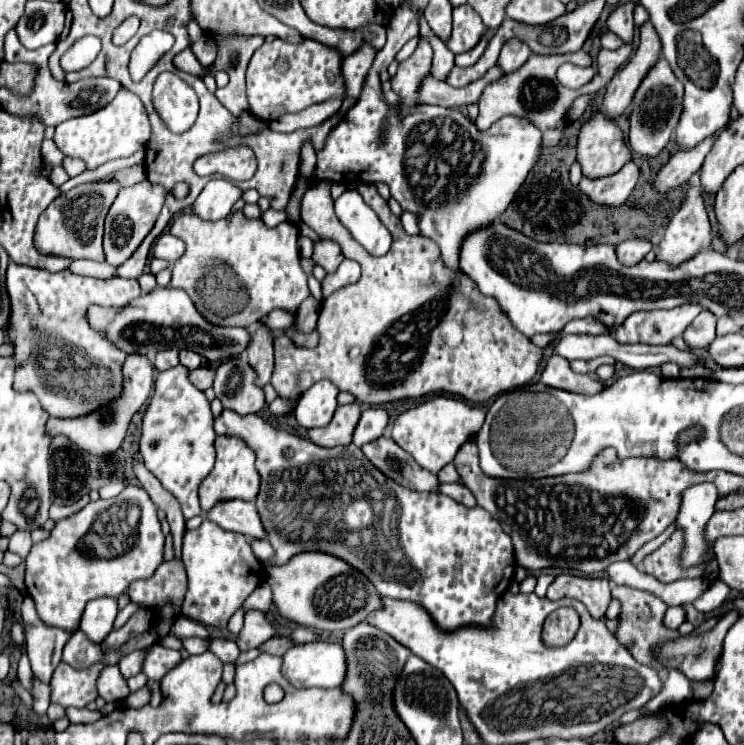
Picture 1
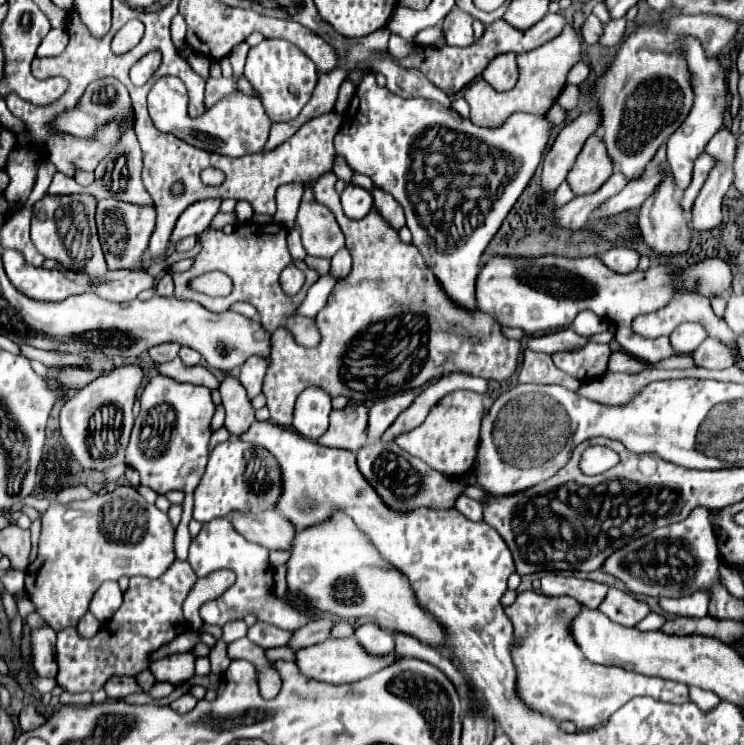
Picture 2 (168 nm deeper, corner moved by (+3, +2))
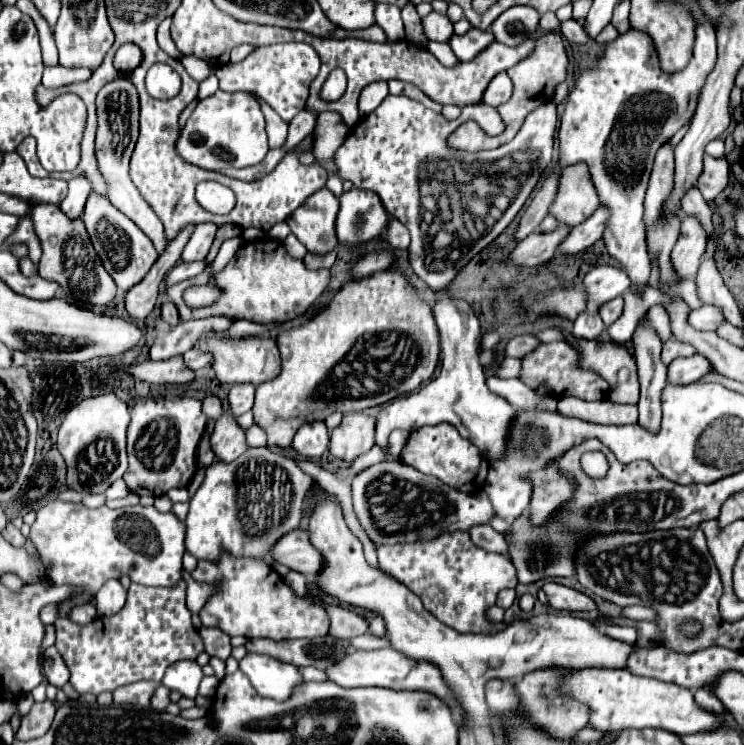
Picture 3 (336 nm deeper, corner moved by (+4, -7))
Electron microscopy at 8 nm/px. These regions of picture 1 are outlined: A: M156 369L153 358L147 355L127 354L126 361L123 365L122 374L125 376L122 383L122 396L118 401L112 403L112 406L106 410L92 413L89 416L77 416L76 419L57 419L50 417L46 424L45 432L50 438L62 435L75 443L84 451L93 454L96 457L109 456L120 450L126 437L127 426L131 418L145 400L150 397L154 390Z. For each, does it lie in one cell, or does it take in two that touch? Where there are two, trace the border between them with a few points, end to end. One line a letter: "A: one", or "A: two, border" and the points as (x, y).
A: one

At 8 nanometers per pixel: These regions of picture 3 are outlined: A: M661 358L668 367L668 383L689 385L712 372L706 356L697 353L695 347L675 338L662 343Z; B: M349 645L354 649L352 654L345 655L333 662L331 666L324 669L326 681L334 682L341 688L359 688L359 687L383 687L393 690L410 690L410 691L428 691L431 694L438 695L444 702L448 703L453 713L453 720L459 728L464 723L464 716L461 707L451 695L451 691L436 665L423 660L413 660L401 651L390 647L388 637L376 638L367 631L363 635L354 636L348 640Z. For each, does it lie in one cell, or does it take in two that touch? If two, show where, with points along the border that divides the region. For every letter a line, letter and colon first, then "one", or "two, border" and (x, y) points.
A: two, border (696, 353), (687, 357), (677, 357), (668, 367)
B: two, border (388, 646), (376, 649), (354, 649)

